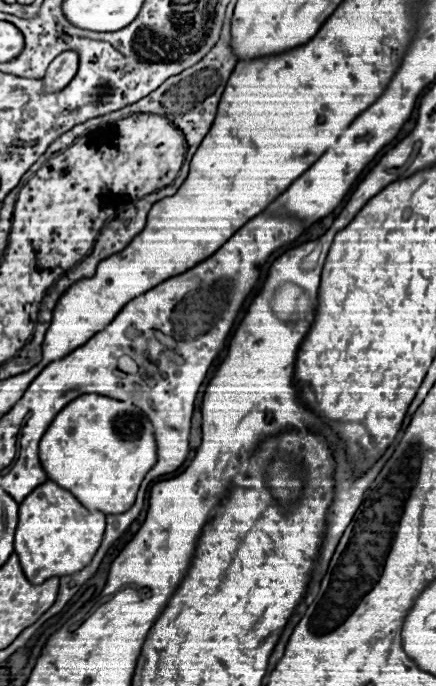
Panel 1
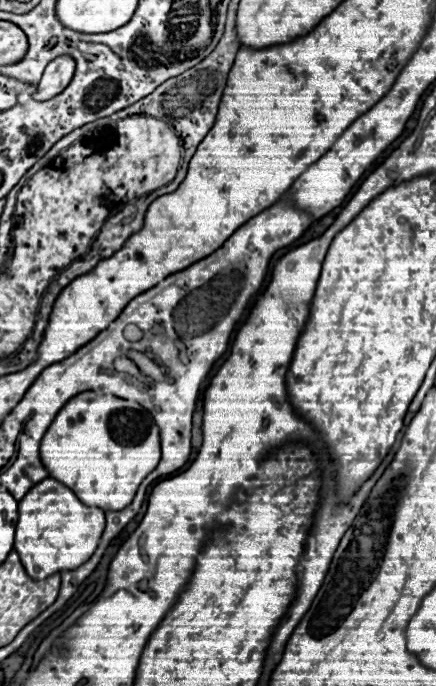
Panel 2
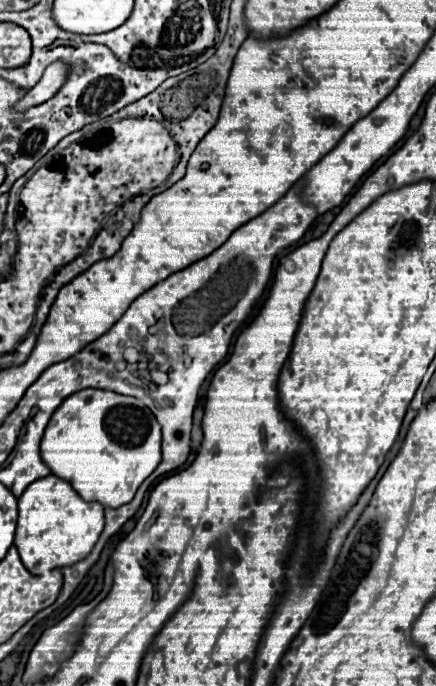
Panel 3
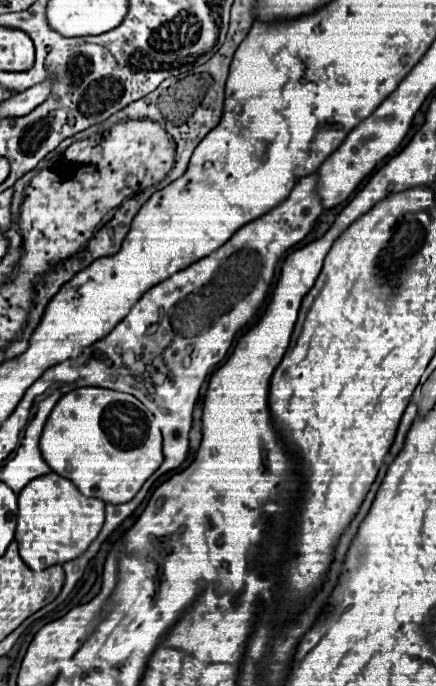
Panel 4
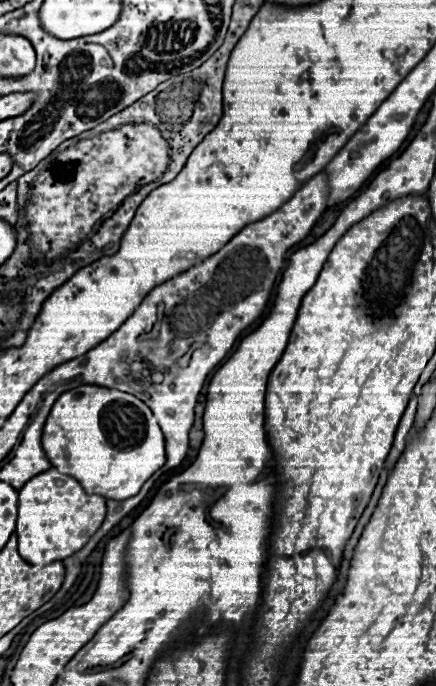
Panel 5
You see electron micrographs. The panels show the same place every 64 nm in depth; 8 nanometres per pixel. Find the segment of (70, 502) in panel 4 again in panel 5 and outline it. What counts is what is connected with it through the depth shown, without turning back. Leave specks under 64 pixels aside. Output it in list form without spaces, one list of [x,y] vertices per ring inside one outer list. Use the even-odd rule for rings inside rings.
[[[50,468],[20,488],[18,498],[18,550],[24,560],[34,566],[44,566],[54,560],[64,560],[78,552],[90,536],[100,528],[106,516],[106,498],[86,494],[84,488],[56,468]]]

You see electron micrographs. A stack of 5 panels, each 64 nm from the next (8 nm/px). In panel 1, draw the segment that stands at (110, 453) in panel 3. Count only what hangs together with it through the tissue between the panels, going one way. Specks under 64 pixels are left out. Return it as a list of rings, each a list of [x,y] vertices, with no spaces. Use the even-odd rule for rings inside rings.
[[[84,394],[64,406],[40,440],[40,462],[48,478],[70,490],[88,510],[126,512],[138,486],[158,460],[154,428],[132,404]]]

